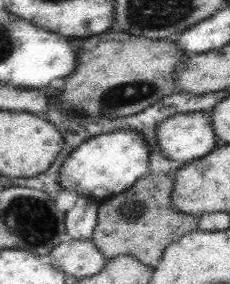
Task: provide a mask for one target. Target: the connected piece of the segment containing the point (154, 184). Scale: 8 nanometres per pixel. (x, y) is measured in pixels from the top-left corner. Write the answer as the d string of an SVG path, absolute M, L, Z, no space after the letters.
M151 173L141 176L129 189L99 202L97 224L91 242L107 260L131 255L143 265L154 268L170 242L189 233L198 225L199 215L181 214L173 207L173 173Z

